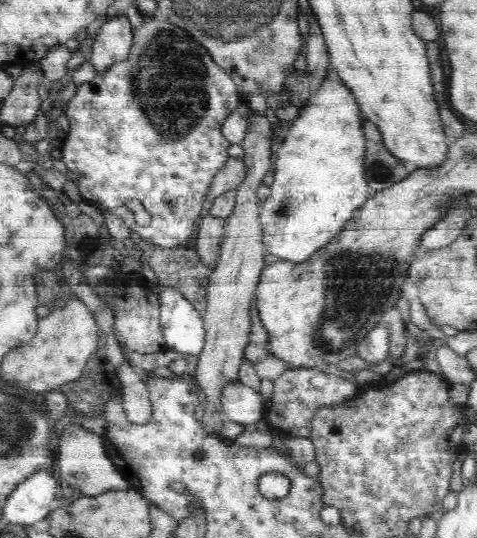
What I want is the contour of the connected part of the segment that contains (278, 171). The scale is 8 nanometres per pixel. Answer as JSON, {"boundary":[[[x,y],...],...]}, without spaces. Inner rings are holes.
{"boundary":[[[326,78],[324,82],[316,85],[314,94],[300,109],[276,152],[270,196],[261,204],[259,222],[263,230],[264,245],[268,247],[268,261],[277,259],[304,263],[305,260],[313,258],[340,235],[346,222],[352,218],[354,210],[358,210],[370,197],[372,192],[365,179],[364,157],[367,144],[362,120],[364,118],[355,96],[340,79],[329,81]]]}

